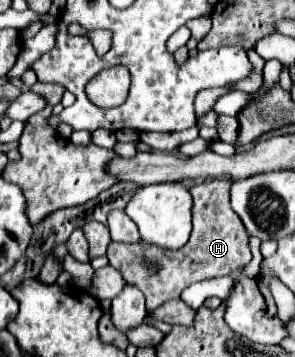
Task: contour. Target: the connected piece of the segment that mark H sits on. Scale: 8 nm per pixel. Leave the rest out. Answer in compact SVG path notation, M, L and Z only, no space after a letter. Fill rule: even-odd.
M214 179L214 181L198 183L190 189L194 199L194 207L192 207L194 227L192 227L190 241L178 251L160 249L144 241L132 245L124 245L124 243L108 245L106 257L110 265L118 269L130 285L142 289L148 311L160 307L170 299L178 299L188 285L204 279L226 277L238 271L240 267L244 267L252 259L244 223L240 221L238 213L230 209L230 185L232 181L228 179Z

